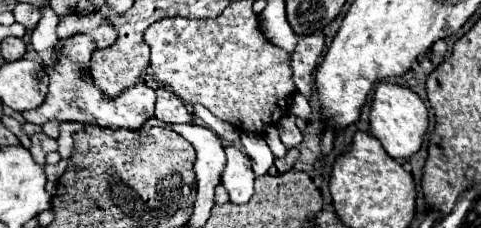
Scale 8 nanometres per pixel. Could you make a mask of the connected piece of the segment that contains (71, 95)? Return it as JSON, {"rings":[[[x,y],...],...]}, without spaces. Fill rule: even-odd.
{"rings":[[[74,34],[66,40],[60,40],[56,46],[56,64],[46,68],[50,76],[50,92],[44,102],[44,106],[22,112],[26,122],[44,126],[46,122],[82,122],[82,124],[92,124],[98,128],[128,128],[128,130],[140,130],[146,120],[154,118],[154,102],[156,102],[156,92],[148,88],[144,82],[136,82],[134,86],[122,90],[120,96],[112,98],[106,96],[100,88],[94,86],[92,74],[90,74],[90,56],[96,50],[96,44],[92,42],[90,36],[84,34]],[[84,74],[84,78],[82,78]]]}

